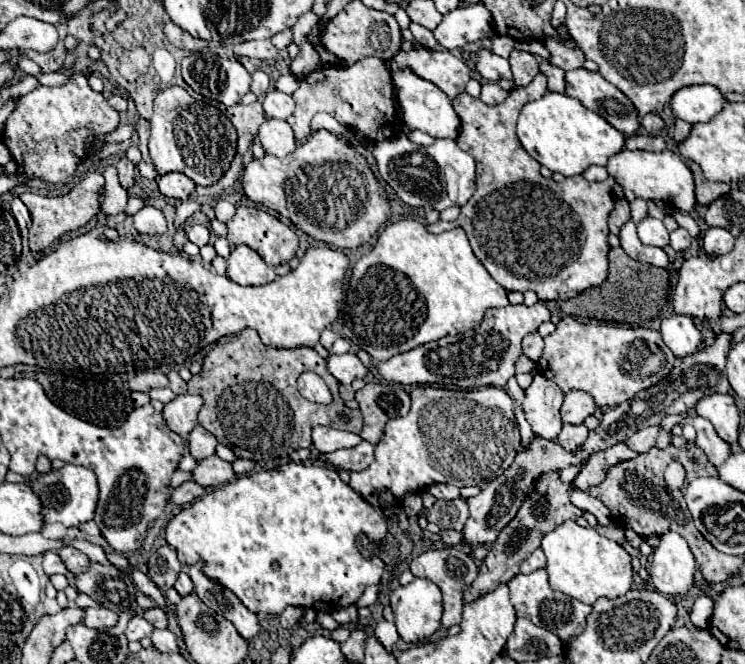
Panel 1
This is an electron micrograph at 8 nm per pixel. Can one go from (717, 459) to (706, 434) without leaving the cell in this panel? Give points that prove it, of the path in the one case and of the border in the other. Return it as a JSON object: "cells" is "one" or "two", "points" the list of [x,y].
{"cells":"one","points":[[717,445]]}

